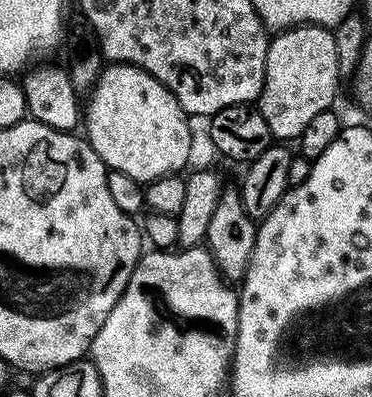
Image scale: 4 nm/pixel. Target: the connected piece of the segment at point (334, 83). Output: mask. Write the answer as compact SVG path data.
M299 23L297 27L279 30L271 38L264 69L264 89L256 106L264 113L264 121L268 121L268 129L272 129L275 140L297 140L317 114L335 106L334 94L338 91L342 63L338 60L338 39L334 34L328 27Z

